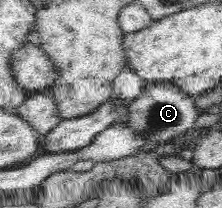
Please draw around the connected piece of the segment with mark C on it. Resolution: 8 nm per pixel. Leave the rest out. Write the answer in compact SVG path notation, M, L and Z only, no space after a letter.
M159 82L145 85L142 92L135 97L136 101L130 110L127 123L149 141L167 141L178 137L191 128L197 120L195 96L181 90L177 82Z

